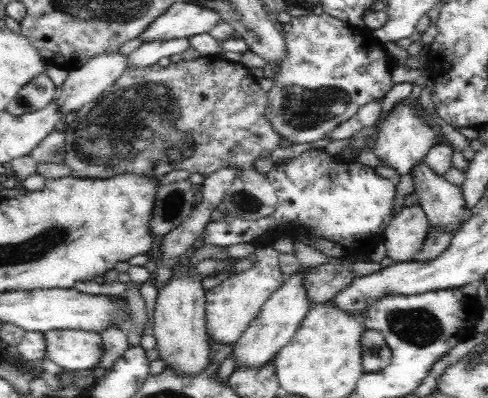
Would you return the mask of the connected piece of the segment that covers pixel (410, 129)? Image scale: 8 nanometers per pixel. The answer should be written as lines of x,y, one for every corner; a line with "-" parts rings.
405,104
391,116
387,116
380,124
376,146
372,148
373,154
383,162
383,166
395,169
400,177
410,173
413,167
423,164
427,151
436,144
433,128
427,126
427,123
419,122
419,118
415,118
413,114
413,104

